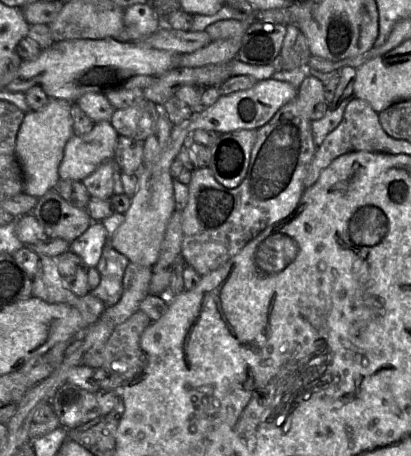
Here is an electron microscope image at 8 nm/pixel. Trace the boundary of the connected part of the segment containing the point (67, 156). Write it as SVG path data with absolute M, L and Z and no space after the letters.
M109 121L95 123L88 134L73 134L64 148L59 177L64 180L84 180L100 164L114 159L118 137Z

